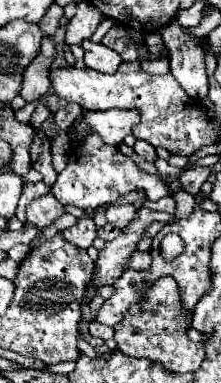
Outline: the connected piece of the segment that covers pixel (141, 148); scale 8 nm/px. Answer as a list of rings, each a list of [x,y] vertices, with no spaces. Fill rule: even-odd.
[[[137,139],[137,143],[133,145],[135,153],[141,157],[141,159],[147,159],[147,161],[155,161],[157,159],[157,153],[155,153],[155,147],[151,147],[151,143],[143,141],[143,139]]]

